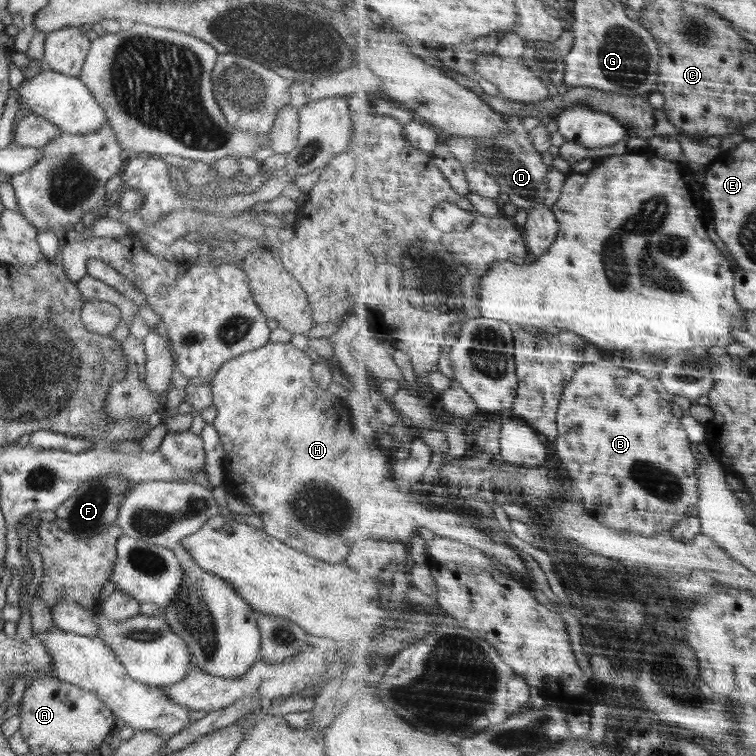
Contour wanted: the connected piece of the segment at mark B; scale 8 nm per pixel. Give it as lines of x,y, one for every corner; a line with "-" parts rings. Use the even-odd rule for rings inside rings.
600,360
592,364
585,364
577,375
573,378
573,382
566,387
564,400
561,402
561,408
557,416
558,427
560,427
560,436
557,440
556,454
559,464
566,468
569,472
569,479
575,490
575,499
581,501
582,504
594,514
594,516
602,523
607,524
610,528
624,532
634,532
644,536
656,536
661,532
668,532
677,527
682,520
690,515
691,508
699,508
701,503
701,478
699,477
698,457
695,454
695,445
690,442
688,432
682,424
682,420
674,414
672,404
666,398
660,396
660,392
654,387
655,383
642,376
634,370
628,368
620,368
614,361

